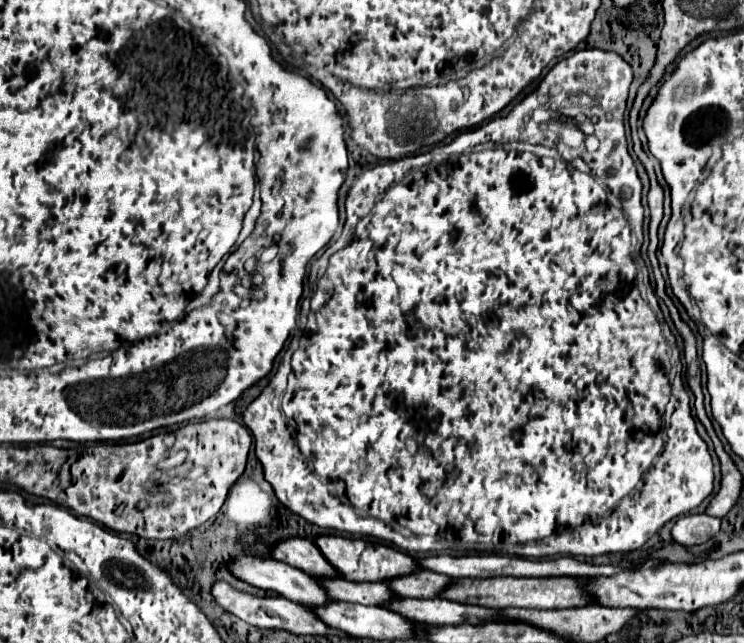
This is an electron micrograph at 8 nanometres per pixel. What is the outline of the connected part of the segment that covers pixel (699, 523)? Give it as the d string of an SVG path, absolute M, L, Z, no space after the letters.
M689 514L681 516L675 522L675 526L671 528L671 538L681 546L703 544L709 538L713 538L713 534L717 534L719 526L721 526L719 518L707 514Z

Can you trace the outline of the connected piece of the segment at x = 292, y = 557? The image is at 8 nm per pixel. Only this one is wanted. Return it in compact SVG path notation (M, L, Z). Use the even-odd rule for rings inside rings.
M285 538L271 548L271 556L303 570L309 576L337 576L337 570L325 560L309 538Z

